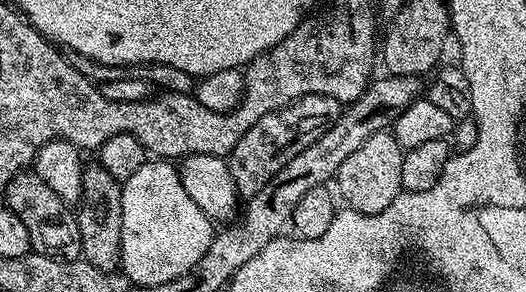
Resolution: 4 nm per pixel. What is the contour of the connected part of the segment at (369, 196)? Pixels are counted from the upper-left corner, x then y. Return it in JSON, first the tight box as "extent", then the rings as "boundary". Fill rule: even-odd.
{"extent":[333,131,405,213],"boundary":[[[384,131],[377,135],[369,135],[369,139],[365,139],[365,143],[361,143],[361,147],[357,147],[357,151],[353,151],[353,155],[349,155],[349,159],[345,159],[345,163],[341,163],[339,172],[333,178],[334,184],[339,184],[337,193],[342,204],[346,208],[356,209],[358,213],[385,211],[385,207],[389,207],[389,203],[393,203],[393,199],[399,196],[403,189],[401,163],[403,162],[404,152],[405,150],[397,143],[394,132]]]}

